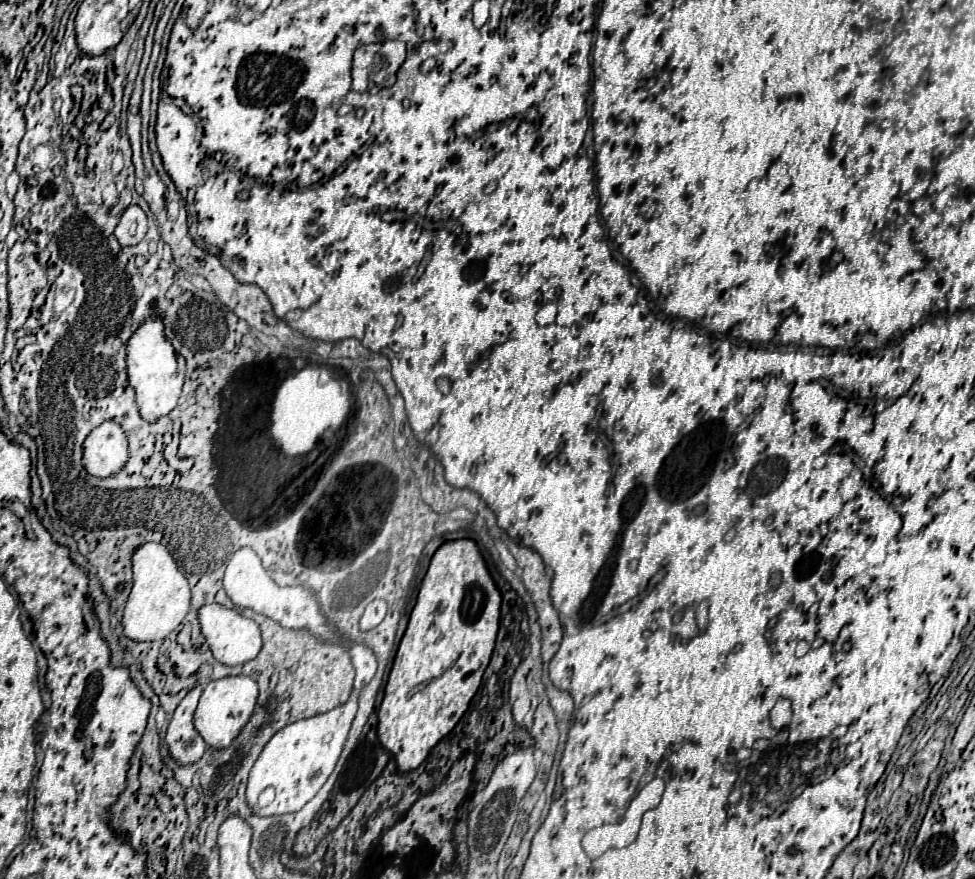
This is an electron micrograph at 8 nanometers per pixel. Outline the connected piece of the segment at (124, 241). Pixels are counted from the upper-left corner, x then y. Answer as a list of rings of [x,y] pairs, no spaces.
[[[130,205],[116,225],[116,239],[120,245],[138,245],[148,231],[146,213],[138,205]]]

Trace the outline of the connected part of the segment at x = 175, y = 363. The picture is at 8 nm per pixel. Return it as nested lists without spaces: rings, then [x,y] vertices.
[[[150,315],[134,329],[126,343],[128,383],[136,393],[140,415],[146,421],[156,421],[158,417],[168,415],[176,407],[184,383],[184,357],[172,347],[172,343],[168,343],[164,331],[164,321],[158,315]]]

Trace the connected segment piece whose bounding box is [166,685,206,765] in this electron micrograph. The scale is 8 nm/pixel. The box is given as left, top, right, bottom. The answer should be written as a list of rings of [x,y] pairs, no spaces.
[[[200,685],[192,687],[186,693],[186,697],[176,707],[170,727],[166,731],[166,743],[170,747],[170,755],[180,765],[196,763],[206,751],[206,743],[192,725],[192,717],[194,717],[194,709],[198,705],[200,693],[202,693]]]

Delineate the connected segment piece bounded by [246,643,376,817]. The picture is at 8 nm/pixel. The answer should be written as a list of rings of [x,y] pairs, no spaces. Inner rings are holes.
[[[352,643],[352,647],[348,647],[348,655],[356,669],[352,699],[348,699],[348,703],[344,703],[332,711],[326,711],[322,715],[302,719],[302,721],[288,724],[288,727],[282,727],[264,745],[260,757],[256,759],[252,771],[250,771],[248,789],[246,789],[246,801],[256,815],[268,817],[268,815],[282,815],[282,813],[298,811],[304,803],[308,803],[318,793],[318,789],[326,783],[328,775],[332,773],[332,769],[342,753],[344,741],[348,737],[352,719],[356,715],[360,691],[362,691],[362,687],[366,687],[370,683],[370,679],[376,673],[376,657],[372,655],[370,647],[364,647],[364,643]],[[266,789],[272,791],[268,799],[262,797],[262,795],[266,795]]]

